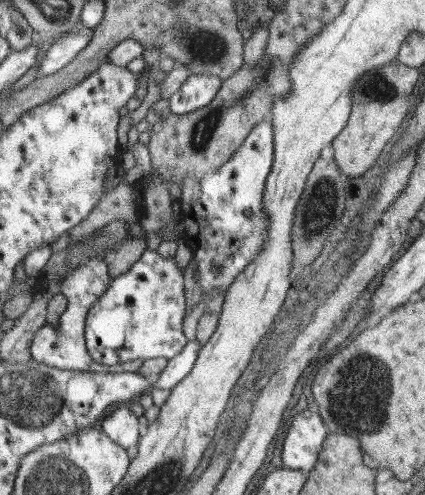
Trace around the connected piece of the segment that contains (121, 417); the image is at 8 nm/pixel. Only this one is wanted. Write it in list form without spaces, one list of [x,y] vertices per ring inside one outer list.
[[[128,405],[114,407],[99,423],[103,431],[119,445],[133,451],[138,448],[141,432],[139,418],[129,410]]]

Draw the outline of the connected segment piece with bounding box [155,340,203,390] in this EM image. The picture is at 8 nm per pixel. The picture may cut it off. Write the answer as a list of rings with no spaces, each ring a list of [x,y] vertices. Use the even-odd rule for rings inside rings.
[[[197,340],[189,341],[185,348],[170,360],[155,381],[155,388],[174,389],[195,367],[202,346]]]

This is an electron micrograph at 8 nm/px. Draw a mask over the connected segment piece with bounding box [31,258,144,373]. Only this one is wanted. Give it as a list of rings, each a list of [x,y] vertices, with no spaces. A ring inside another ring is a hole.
[[[93,258],[89,260],[89,264],[73,270],[67,277],[65,282],[61,284],[61,293],[66,296],[68,304],[59,319],[59,326],[46,325],[35,334],[35,339],[31,346],[32,359],[40,363],[49,364],[54,368],[63,368],[66,371],[93,371],[103,373],[137,373],[144,360],[137,360],[131,364],[119,364],[117,366],[107,366],[96,362],[88,351],[88,343],[86,340],[86,324],[87,315],[93,305],[101,299],[101,295],[105,295],[105,291],[109,289],[109,285],[113,283],[113,279],[109,276],[109,265],[106,260],[98,260]]]

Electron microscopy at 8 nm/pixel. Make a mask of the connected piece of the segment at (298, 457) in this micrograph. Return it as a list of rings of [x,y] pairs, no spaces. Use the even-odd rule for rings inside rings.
[[[314,406],[297,410],[282,448],[284,468],[303,470],[309,474],[319,461],[319,453],[330,431]]]

